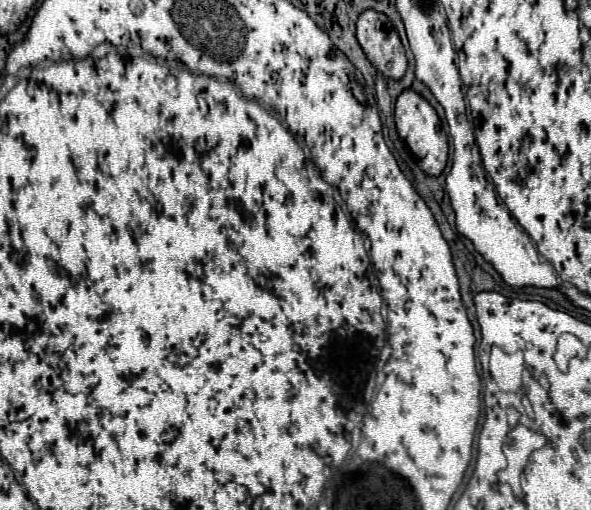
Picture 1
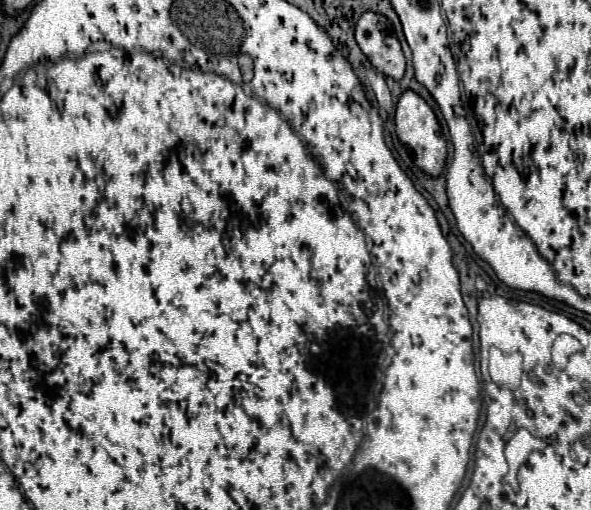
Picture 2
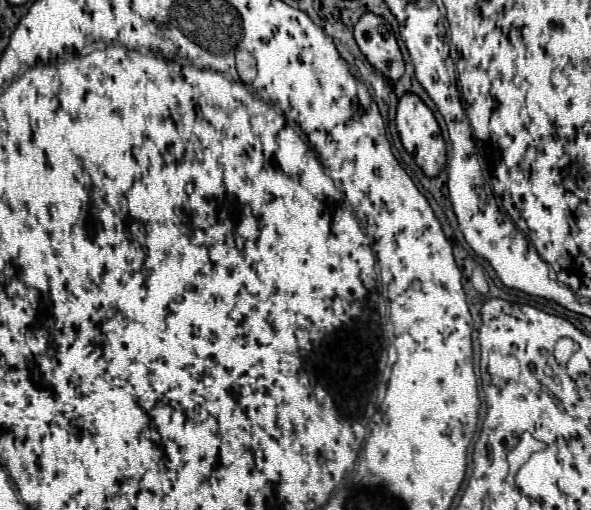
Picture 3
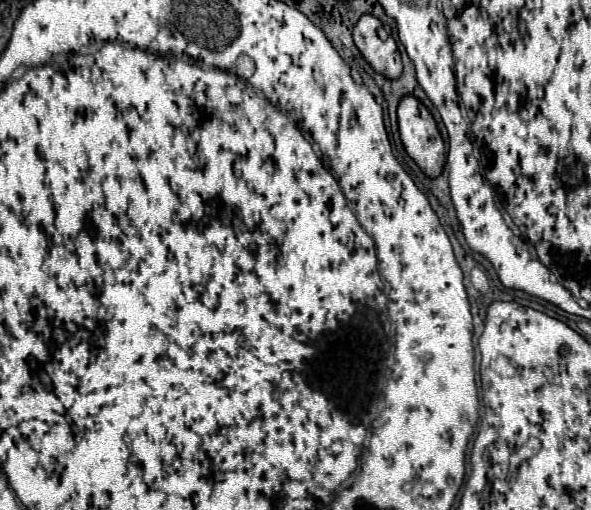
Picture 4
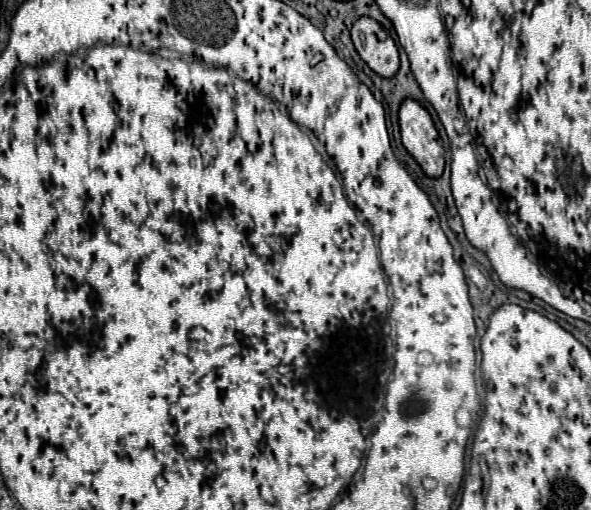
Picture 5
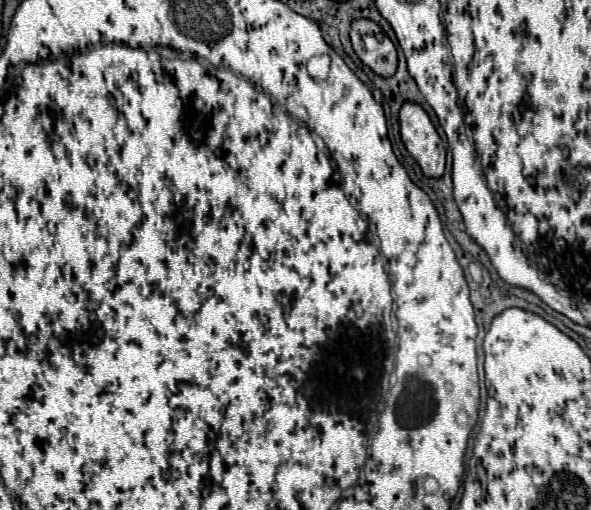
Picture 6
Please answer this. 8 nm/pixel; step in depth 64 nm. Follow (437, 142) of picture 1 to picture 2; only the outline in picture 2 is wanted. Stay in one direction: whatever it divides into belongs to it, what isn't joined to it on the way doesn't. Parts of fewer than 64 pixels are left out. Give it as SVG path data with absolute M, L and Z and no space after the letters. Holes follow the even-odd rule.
M406 90L396 108L396 134L406 150L412 154L418 168L422 168L430 176L438 176L446 166L446 140L442 136L440 124L436 120L434 110L412 90Z

